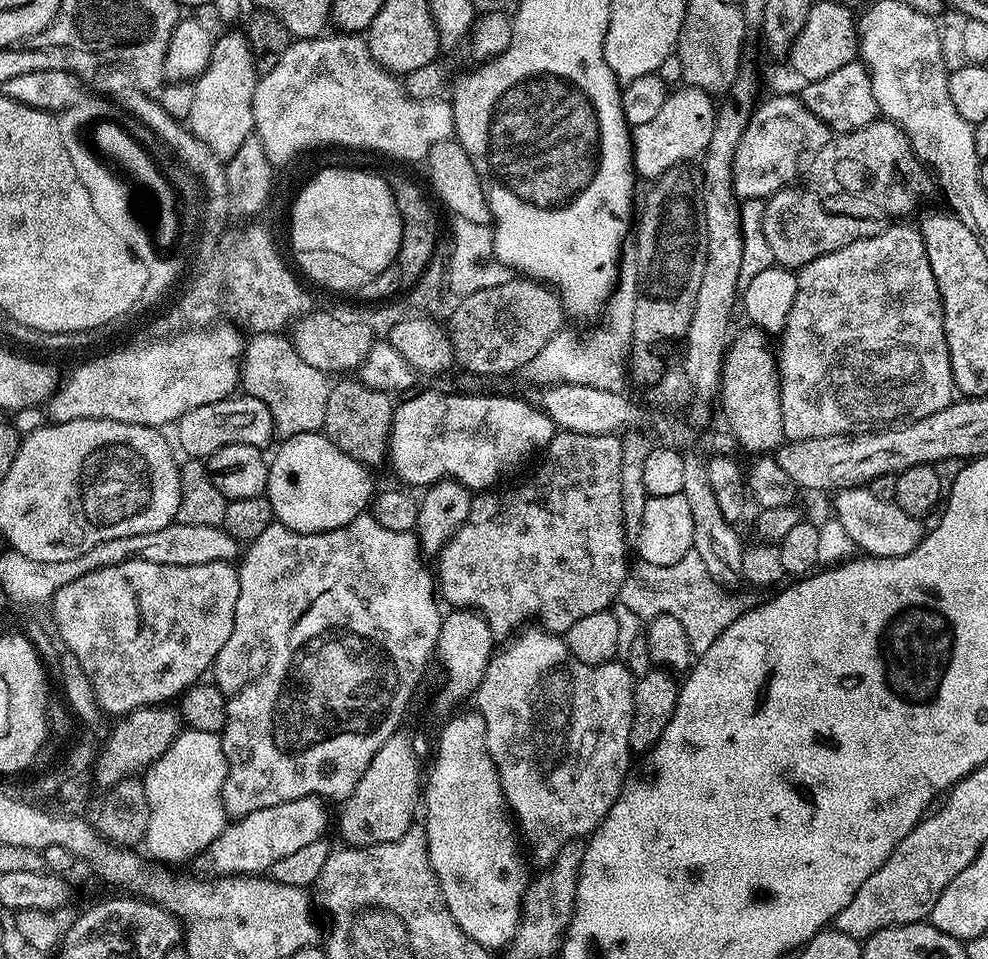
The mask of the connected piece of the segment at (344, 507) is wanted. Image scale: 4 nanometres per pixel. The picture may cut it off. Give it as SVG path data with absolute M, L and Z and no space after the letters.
M323 431L300 433L279 447L270 456L266 495L273 517L291 532L329 532L346 526L369 507L374 495L371 471L338 450Z

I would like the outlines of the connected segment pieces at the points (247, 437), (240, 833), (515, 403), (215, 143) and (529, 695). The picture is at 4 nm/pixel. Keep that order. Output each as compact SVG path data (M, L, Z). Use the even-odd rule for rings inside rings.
M231 394L224 400L210 402L184 413L174 424L176 429L175 443L188 458L207 458L222 446L245 444L263 449L264 444L274 440L271 410L258 398L245 394Z
M319 796L294 798L290 802L282 802L278 806L270 806L266 810L254 810L254 814L246 814L233 819L225 827L224 832L208 847L209 873L218 876L254 876L267 873L278 862L278 858L286 858L286 854L294 854L302 850L302 846L310 846L310 842L321 839L328 828L328 808Z
M453 391L418 392L395 405L392 418L392 434L388 441L388 456L401 485L437 484L439 480L451 478L469 490L488 490L499 478L500 472L516 468L528 456L531 448L547 449L558 428L551 418L534 403L526 404L512 396L484 396L485 394L457 394Z
M243 31L217 35L206 70L194 81L194 103L190 105L186 125L189 131L206 143L214 154L227 162L254 132L252 99L258 81L257 57Z
M540 626L535 627L525 627L523 630L517 631L505 643L509 644L501 652L499 649L493 655L488 662L488 669L482 678L480 687L474 693L474 701L476 700L475 707L480 711L486 722L486 746L504 791L504 803L508 805L526 844L526 839L528 839L528 844L532 847L533 858L548 864L571 840L582 839L581 841L583 841L585 838L591 837L596 827L608 817L608 811L614 806L614 802L620 797L621 791L625 787L626 779L624 780L624 775L628 772L628 756L630 757L632 752L630 738L632 737L632 711L634 710L634 698L632 697L634 676L631 676L620 665L620 662L609 662L607 664L582 662L570 654L567 643L557 633L545 632L543 627Z

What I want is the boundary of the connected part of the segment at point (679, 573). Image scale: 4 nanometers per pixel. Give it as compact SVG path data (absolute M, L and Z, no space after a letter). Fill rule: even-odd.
M694 551L687 552L681 560L674 562L674 566L654 566L643 562L637 563L637 565L637 568L635 565L631 569L629 576L625 578L624 584L620 587L619 603L634 610L634 614L638 614L641 621L652 622L657 618L671 618L675 623L680 624L682 630L686 630L686 638L690 638L692 651L697 657L706 654L706 650L710 650L710 646L722 634L722 630L730 627L742 612L753 607L754 599L752 600L751 594L753 595L753 593L751 591L731 596L728 593L731 591L725 590L707 573L702 559Z

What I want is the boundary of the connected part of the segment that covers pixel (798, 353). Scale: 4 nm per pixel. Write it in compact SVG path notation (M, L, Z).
M915 227L888 228L885 232L878 233L877 236L865 235L858 242L854 242L842 250L834 250L822 258L814 258L814 262L799 269L796 276L794 304L790 306L790 312L784 322L784 330L779 333L778 340L780 340L778 365L782 426L785 437L789 441L887 429L889 426L896 426L901 422L926 418L927 415L942 410L954 400L952 366L944 333L944 303L940 300L934 270L930 270L924 239L921 238Z

